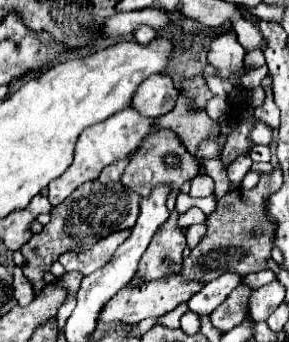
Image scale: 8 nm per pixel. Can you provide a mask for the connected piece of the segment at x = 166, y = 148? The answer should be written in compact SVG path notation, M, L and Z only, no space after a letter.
M158 130L150 134L132 156L130 164L124 170L124 184L128 188L134 188L134 192L138 192L142 198L146 198L150 194L150 188L160 182L168 182L174 184L174 188L180 188L186 180L192 180L198 174L198 168L200 164L194 164L194 156L190 156L190 152L180 144L174 132Z

